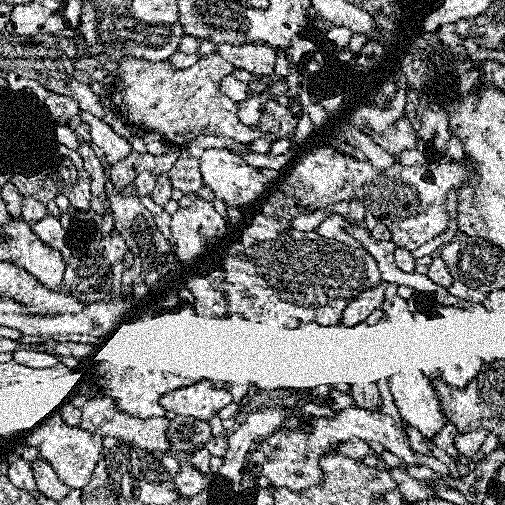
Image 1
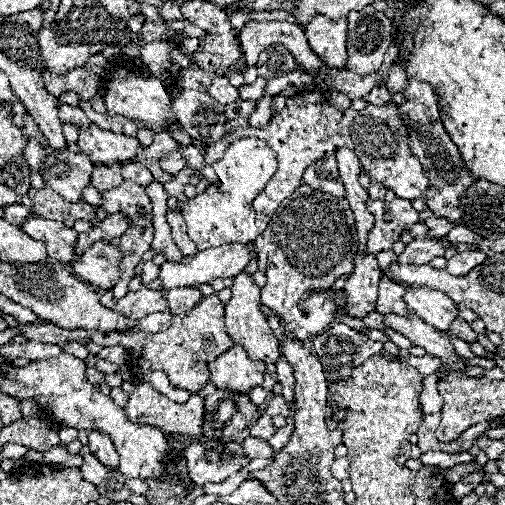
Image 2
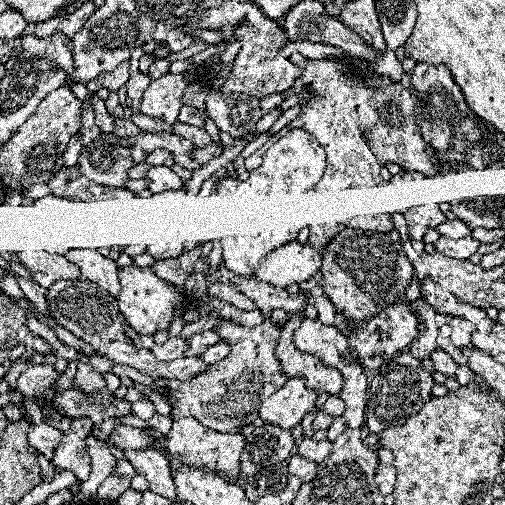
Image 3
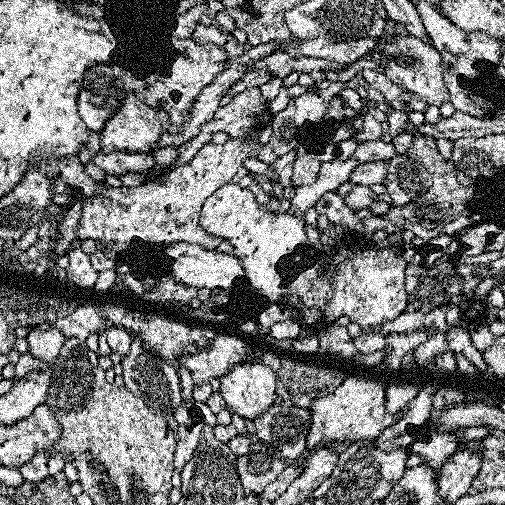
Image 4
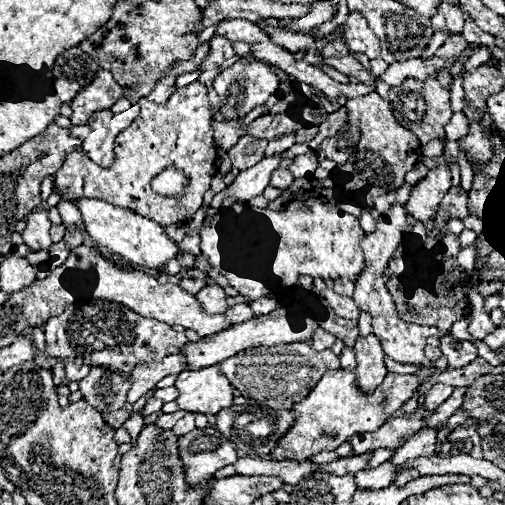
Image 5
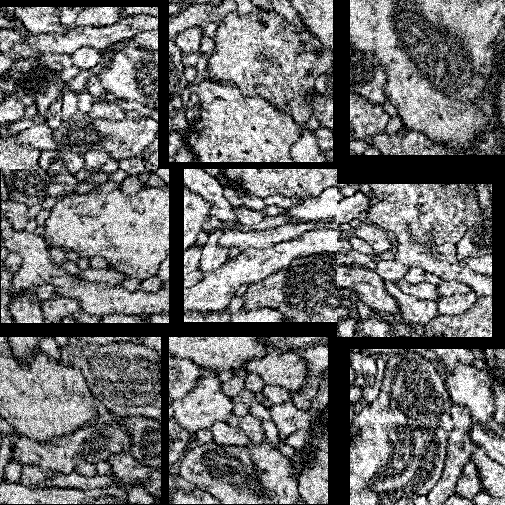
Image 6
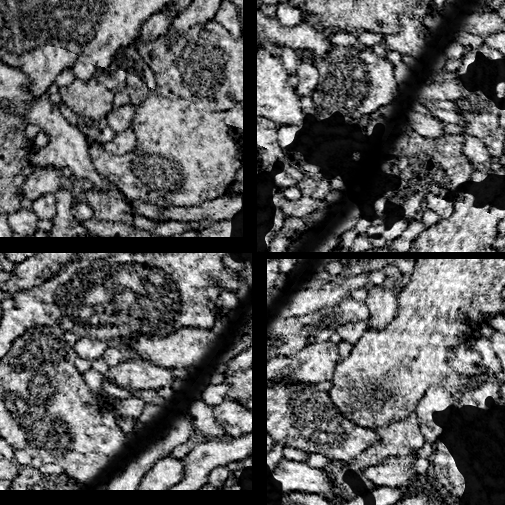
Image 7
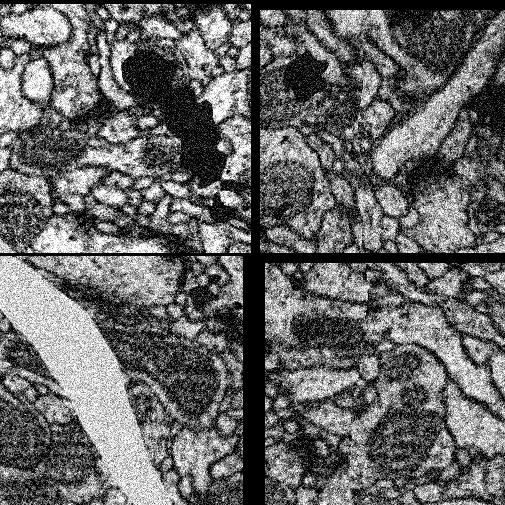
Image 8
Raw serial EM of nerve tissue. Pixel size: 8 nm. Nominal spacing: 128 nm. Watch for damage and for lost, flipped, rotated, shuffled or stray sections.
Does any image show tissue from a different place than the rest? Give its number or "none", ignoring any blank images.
none

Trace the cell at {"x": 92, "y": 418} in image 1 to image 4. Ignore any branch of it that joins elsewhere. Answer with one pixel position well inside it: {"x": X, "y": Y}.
{"x": 351, "y": 411}

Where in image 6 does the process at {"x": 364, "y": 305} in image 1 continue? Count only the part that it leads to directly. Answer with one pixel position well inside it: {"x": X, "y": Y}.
{"x": 372, "y": 234}

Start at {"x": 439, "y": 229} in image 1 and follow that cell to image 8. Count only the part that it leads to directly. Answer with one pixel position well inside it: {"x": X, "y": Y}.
{"x": 276, "y": 178}

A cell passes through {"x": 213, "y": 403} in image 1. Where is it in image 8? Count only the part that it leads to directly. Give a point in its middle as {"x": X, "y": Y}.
{"x": 195, "y": 455}

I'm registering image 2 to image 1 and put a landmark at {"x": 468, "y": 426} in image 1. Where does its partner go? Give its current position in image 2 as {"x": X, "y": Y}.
{"x": 480, "y": 305}

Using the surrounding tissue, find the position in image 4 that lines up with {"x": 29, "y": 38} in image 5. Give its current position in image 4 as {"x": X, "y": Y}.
{"x": 70, "y": 46}

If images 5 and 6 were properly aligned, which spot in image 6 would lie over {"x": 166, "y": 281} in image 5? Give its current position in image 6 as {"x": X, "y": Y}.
{"x": 264, "y": 241}

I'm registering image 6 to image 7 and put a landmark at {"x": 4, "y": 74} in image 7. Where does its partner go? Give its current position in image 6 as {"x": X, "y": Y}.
{"x": 451, "y": 110}

